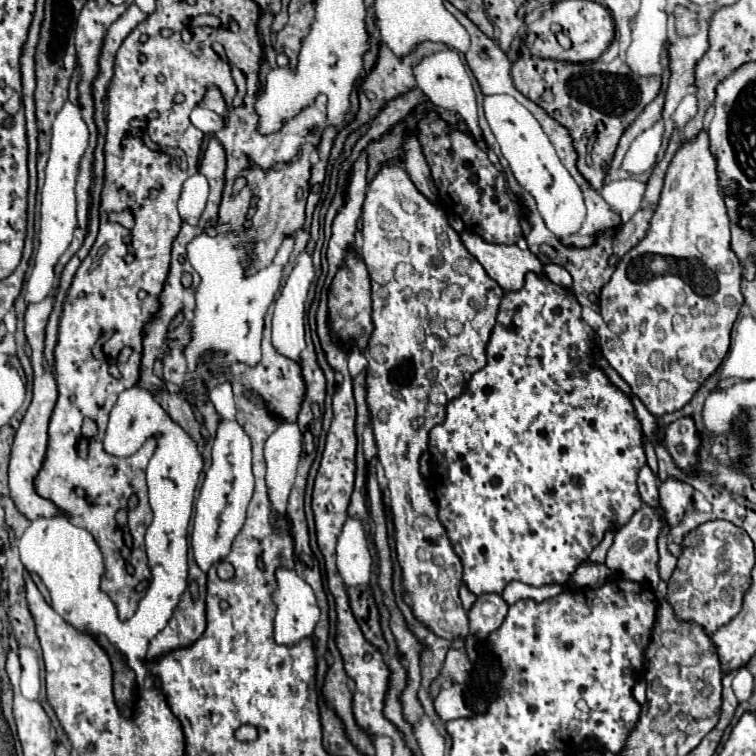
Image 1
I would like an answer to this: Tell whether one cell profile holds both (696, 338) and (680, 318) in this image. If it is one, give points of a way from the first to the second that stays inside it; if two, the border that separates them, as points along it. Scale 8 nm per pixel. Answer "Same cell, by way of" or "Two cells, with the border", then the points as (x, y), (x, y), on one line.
Same cell, by way of (682, 334)

